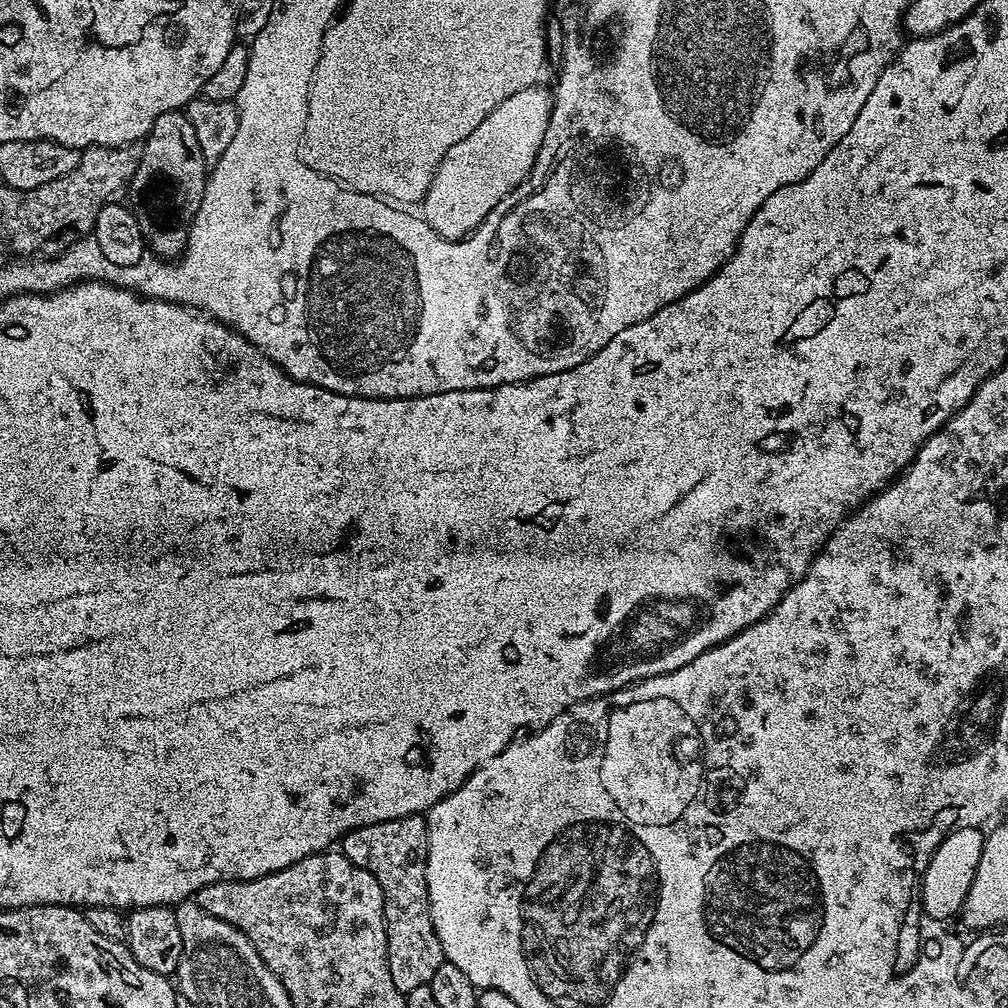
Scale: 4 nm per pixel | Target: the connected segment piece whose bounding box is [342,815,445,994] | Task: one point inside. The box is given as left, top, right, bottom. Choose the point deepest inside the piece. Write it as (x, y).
(396, 852)

